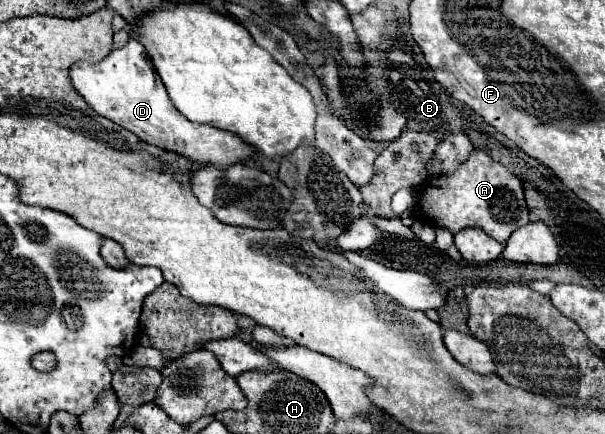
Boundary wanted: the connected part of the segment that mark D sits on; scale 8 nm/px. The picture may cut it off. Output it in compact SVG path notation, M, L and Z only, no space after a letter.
M130 39L120 49L112 49L110 55L100 61L80 59L72 63L70 79L74 89L98 115L122 125L150 145L176 151L198 163L214 163L218 167L234 165L252 155L252 147L240 141L238 135L188 121L172 105L160 75L154 71L150 57L146 55L144 45L136 39Z

